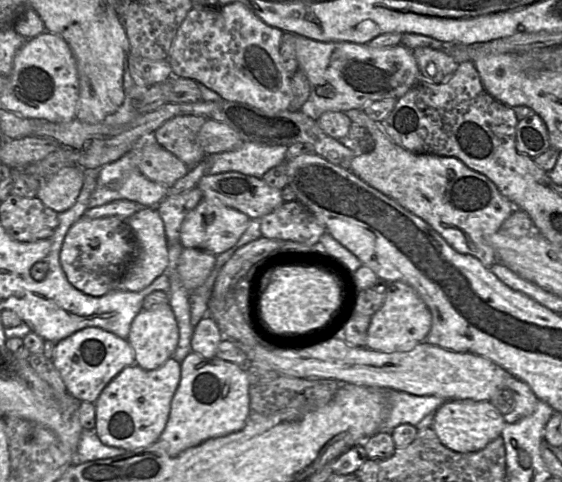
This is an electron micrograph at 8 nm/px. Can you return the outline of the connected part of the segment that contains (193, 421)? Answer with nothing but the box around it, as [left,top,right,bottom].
[158,352,249,456]

